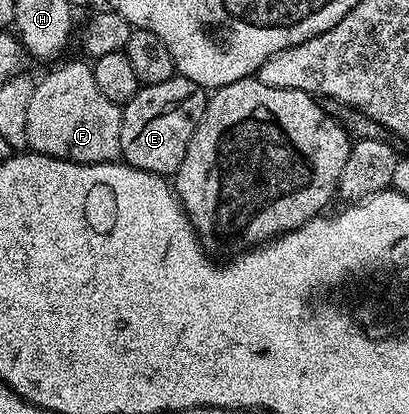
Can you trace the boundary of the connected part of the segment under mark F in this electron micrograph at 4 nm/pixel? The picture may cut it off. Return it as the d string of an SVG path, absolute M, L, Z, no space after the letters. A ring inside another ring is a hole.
M84 61L57 64L53 73L35 82L25 127L27 148L31 152L83 165L116 161L120 157L121 106L102 95L98 83L94 83L91 64Z

